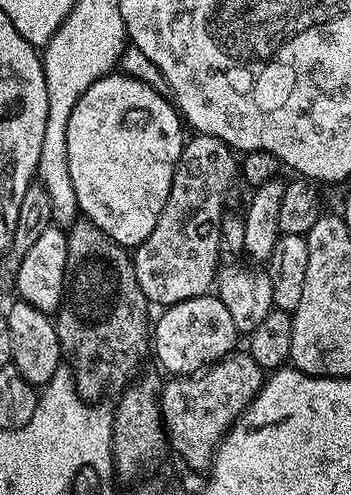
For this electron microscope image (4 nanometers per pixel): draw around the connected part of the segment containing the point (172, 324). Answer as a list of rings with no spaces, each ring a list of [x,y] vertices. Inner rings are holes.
[[[209,294],[190,298],[186,302],[167,305],[160,317],[154,320],[154,356],[156,360],[165,368],[166,371],[172,372],[173,377],[190,376],[197,372],[204,371],[211,364],[217,364],[223,356],[228,355],[237,347],[236,339],[238,333],[234,326],[234,318],[230,318],[230,310],[220,301],[219,296]]]

